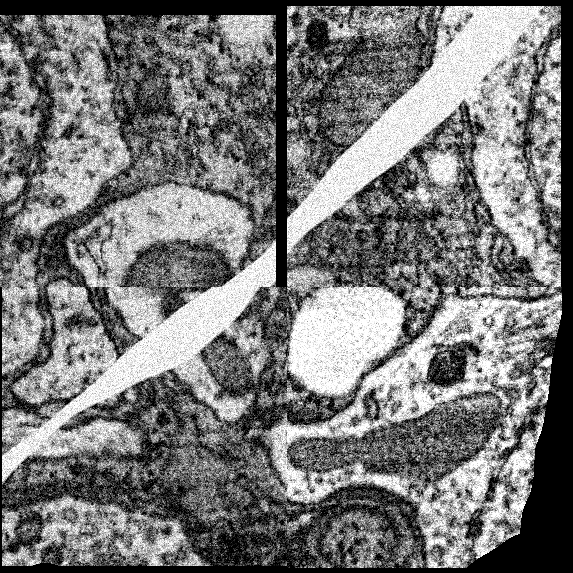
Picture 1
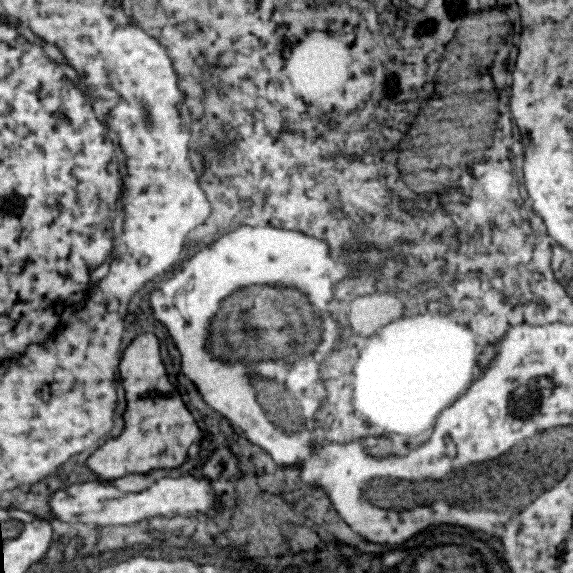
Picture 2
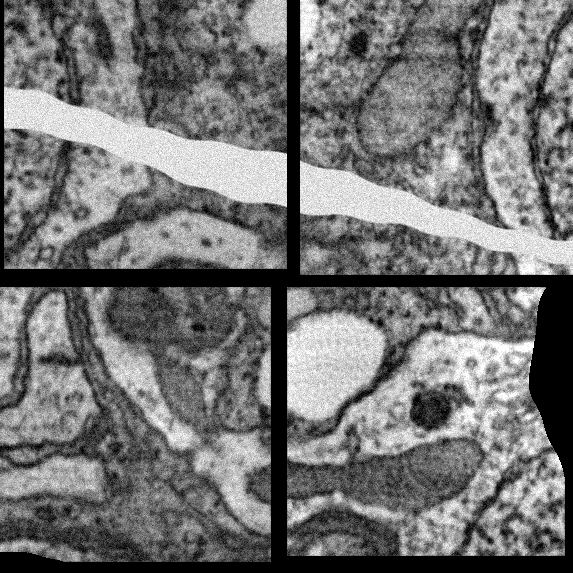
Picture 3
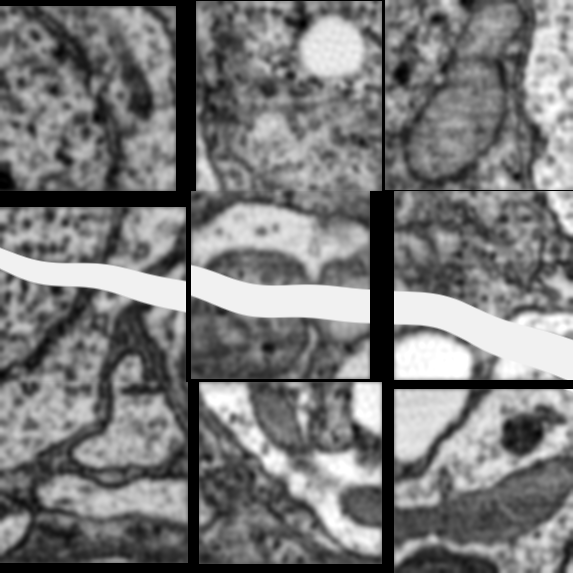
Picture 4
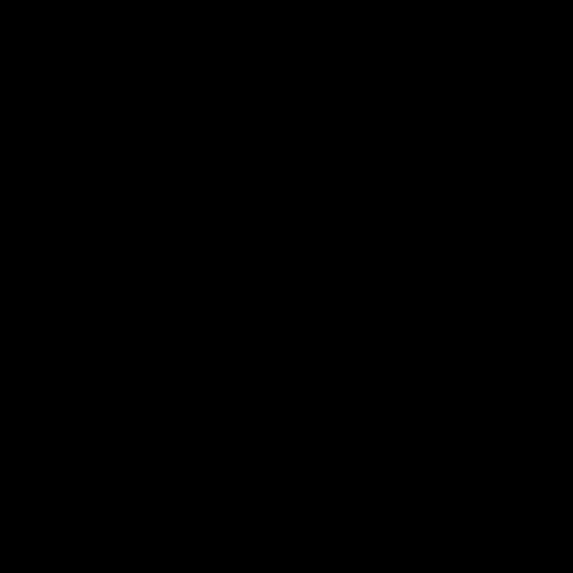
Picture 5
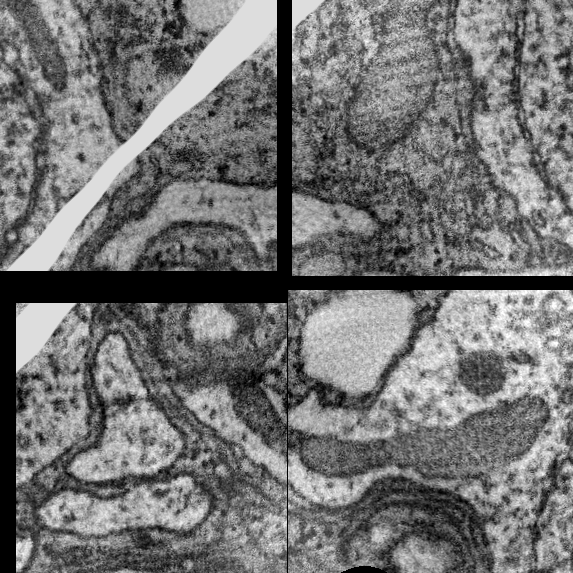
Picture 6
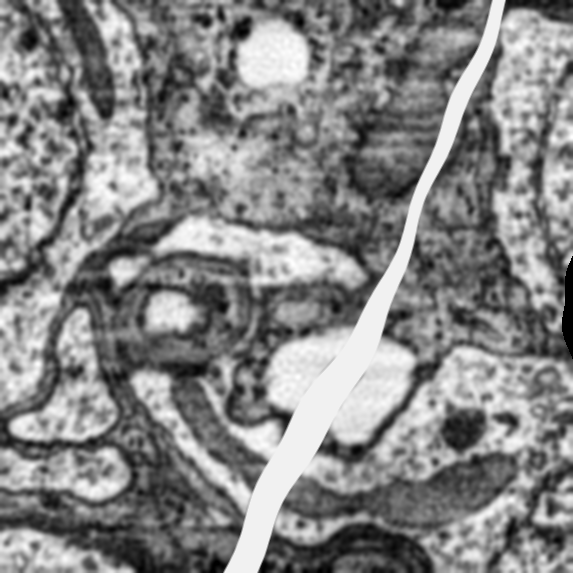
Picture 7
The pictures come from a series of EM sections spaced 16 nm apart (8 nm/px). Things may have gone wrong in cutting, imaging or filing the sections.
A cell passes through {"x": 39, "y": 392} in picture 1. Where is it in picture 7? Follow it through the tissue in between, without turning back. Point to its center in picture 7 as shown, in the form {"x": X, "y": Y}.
{"x": 79, "y": 410}

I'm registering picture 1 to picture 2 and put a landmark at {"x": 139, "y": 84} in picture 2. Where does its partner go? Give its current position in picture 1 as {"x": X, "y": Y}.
{"x": 72, "y": 30}

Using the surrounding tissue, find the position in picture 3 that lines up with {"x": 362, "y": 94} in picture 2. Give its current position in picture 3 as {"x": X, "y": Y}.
{"x": 328, "y": 51}

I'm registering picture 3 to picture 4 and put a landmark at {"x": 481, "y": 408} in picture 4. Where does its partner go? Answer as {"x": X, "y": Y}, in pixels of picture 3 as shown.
{"x": 391, "y": 378}

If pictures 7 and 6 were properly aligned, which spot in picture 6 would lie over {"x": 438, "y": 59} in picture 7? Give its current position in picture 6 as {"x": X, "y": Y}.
{"x": 415, "y": 1}

